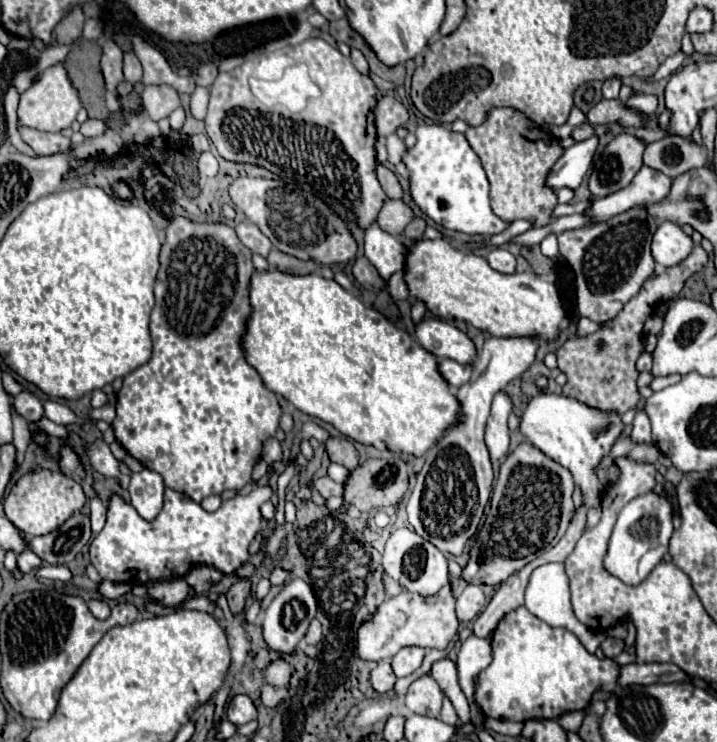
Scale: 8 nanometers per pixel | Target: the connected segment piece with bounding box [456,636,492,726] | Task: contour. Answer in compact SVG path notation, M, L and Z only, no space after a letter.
M468 636L458 652L458 682L462 692L466 694L466 700L470 704L470 714L472 714L472 724L480 726L484 720L482 710L478 708L476 700L474 700L474 692L476 692L476 678L478 674L488 668L492 662L492 648L490 642L486 638L478 638L478 636Z

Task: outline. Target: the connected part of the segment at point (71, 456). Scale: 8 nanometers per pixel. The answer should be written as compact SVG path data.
M68 446L62 450L62 468L66 468L74 478L82 478L84 476L84 470L80 466L78 456Z

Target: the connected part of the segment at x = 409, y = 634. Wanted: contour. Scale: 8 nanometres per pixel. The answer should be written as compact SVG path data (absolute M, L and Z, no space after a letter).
M444 586L436 596L416 596L412 592L402 592L384 600L368 620L364 620L358 628L358 658L368 662L390 660L404 646L420 646L420 648L436 648L444 650L448 642L452 642L458 630L458 618L454 612L454 596L450 586Z

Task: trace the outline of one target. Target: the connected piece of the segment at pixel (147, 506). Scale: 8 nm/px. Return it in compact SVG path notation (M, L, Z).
M144 468L138 474L132 474L130 478L130 504L136 508L136 512L140 512L140 516L144 516L146 520L156 518L156 514L162 508L162 500L164 500L164 482L162 476L154 470Z

